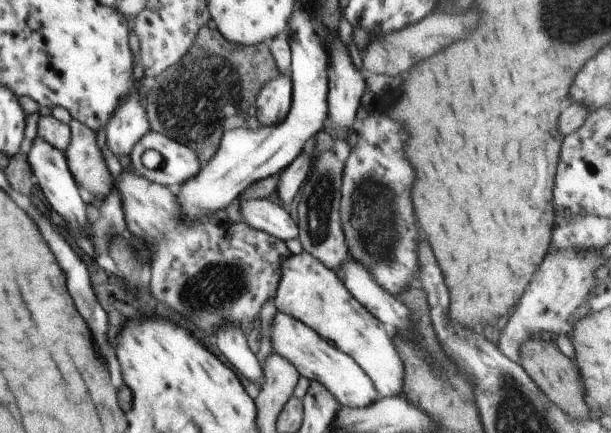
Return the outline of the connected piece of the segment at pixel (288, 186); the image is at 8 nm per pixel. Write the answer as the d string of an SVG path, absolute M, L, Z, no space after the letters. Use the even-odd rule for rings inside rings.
M309 144L302 150L301 154L298 154L294 161L288 166L288 169L281 174L279 179L279 186L277 187L278 196L280 202L286 206L285 210L289 211L294 198L304 180L308 178L308 172L310 172L311 164L314 161L312 157L313 144Z

